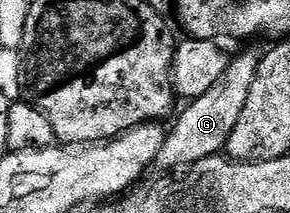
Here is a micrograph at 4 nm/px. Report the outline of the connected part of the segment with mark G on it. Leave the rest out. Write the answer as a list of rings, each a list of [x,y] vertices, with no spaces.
[[[241,52],[230,59],[225,73],[199,98],[188,101],[184,105],[181,117],[168,129],[163,146],[157,155],[156,167],[161,170],[181,170],[190,164],[225,152],[225,143],[239,122],[239,114],[247,102],[247,93],[251,90],[251,82],[255,82],[257,67],[261,56],[253,52]]]

